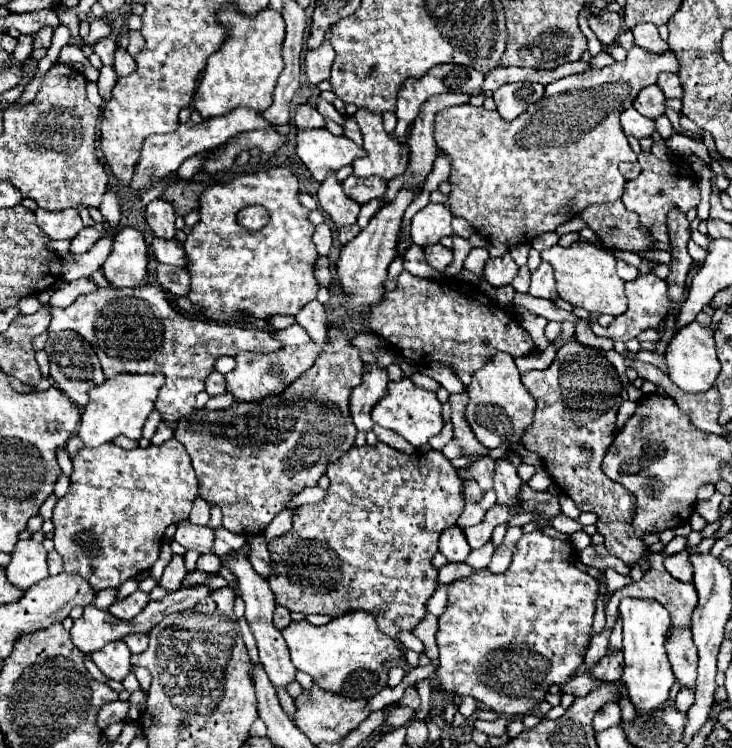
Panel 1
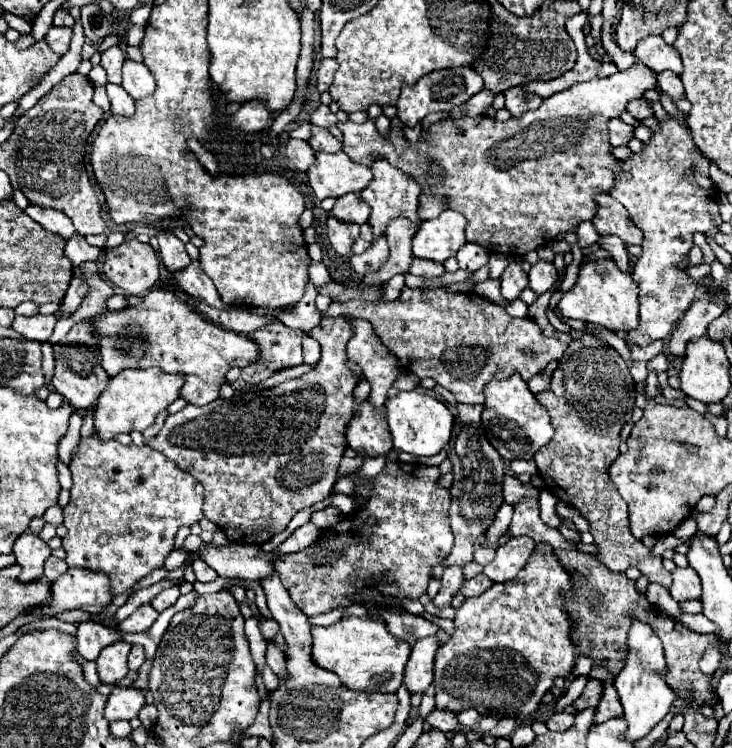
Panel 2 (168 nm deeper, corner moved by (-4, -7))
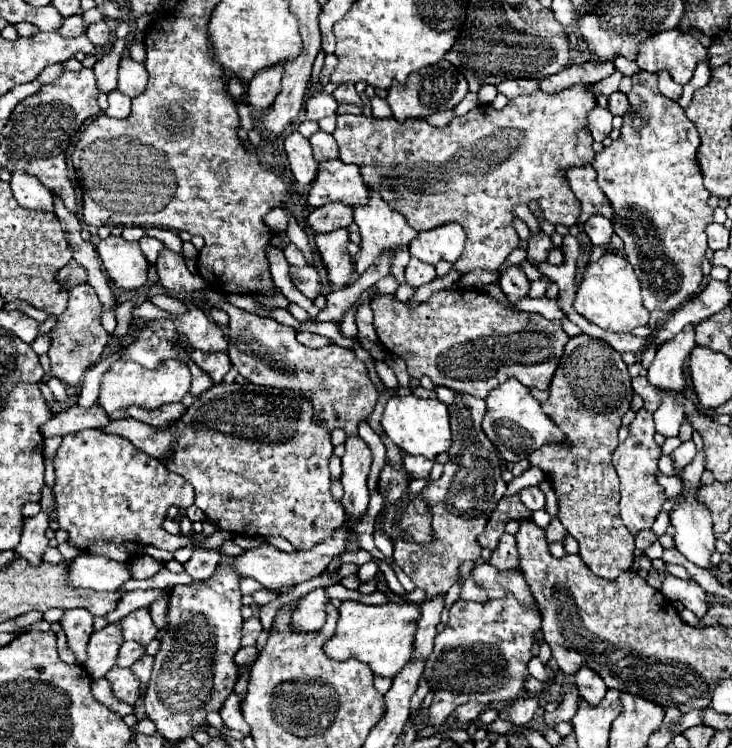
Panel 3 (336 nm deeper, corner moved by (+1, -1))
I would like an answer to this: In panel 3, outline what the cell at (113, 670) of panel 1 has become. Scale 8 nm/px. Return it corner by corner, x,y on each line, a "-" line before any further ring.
109,624
91,636
89,646
87,646
85,670
89,672
89,676
93,680
103,678
115,666
117,654
119,654
119,648
123,642
125,640
123,640
121,628
117,624

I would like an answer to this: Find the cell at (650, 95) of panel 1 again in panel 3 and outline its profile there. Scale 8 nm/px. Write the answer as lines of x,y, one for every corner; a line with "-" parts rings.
613,92
609,96
609,112
615,114
615,116
625,116
629,112
631,104
627,100
627,96
623,92

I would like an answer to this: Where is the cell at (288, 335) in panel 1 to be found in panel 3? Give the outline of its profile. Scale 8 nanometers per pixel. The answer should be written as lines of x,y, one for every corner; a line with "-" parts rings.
203,288
199,292
211,306
221,308
229,314
231,320
227,330
227,356
241,376
259,386
303,392
305,396
311,396
311,404
315,404
315,412
319,412
319,420
323,420
329,430
343,428
347,436
357,434
357,424
365,420
377,404
377,390
367,376
365,364
357,360
351,350
337,344
323,346
319,350
305,348
297,342
295,330
291,326
283,326
273,318
245,312
229,304
221,292
215,292
211,288

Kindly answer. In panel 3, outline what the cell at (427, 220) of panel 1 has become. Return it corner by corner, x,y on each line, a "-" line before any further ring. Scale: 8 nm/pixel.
443,224
427,232
419,232
417,238
411,240
409,252
411,256
427,262
437,264
439,260
455,262
465,244
465,230
459,224

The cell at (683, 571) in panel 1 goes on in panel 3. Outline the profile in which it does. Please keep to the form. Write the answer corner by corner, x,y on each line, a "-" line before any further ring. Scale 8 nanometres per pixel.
669,574
663,580
663,588
661,588
663,596
667,596
669,600
681,600
685,604
685,608
689,608
691,612
695,612
699,618
707,612
709,602
707,602
707,594
705,590
693,580
683,580
677,578
673,574

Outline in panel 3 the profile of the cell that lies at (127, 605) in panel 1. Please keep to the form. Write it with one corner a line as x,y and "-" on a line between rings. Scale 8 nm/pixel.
149,608
133,610
125,618
121,618
117,624
121,626
125,640
135,640
141,646
147,646
159,632
159,628
155,628
155,624
151,620

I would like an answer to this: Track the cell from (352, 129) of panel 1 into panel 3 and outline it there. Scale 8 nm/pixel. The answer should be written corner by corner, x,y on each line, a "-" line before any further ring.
575,84
555,94
537,90
531,96
517,96
515,100
509,100
503,110
479,104
465,116
453,118
443,128
435,128
417,118
399,122
393,116
373,118
363,114
337,114
337,128
333,136
339,144
339,158
343,158
343,162
357,164
363,172
365,184
377,190
391,208
397,208
403,216
407,216
413,228
421,232
447,222
457,222
465,228
465,250
455,264
455,268
465,274
479,268
497,270
509,252
519,246
521,238
513,228
513,220
517,218
513,208
517,204
537,202
541,216
553,226
563,224
571,228
577,224
581,202
575,198
567,182
567,170
591,164
595,158
593,136
587,128
587,116
595,106
597,94
591,90
591,84

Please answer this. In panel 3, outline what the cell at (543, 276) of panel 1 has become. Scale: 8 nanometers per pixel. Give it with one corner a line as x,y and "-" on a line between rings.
547,234
531,236
529,248
527,248
527,262
529,262
531,266
535,266
535,264
545,264
551,248
553,248
553,246
551,246
551,238
549,238

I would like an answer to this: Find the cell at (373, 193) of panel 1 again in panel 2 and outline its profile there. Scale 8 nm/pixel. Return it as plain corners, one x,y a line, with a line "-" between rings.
344,194
340,200
336,200
330,214
334,218
338,218
340,222
364,224
368,220
370,210
368,210
366,202
362,198
358,198
358,194

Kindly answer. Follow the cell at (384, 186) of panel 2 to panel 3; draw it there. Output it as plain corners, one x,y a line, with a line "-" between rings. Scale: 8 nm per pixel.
369,190
369,202
367,204
359,204
355,206
355,224
359,226
359,234
361,234
361,252
355,256
355,270
361,274
365,272
375,258
381,252
391,252
393,254
393,262
391,262
391,274
395,274
395,278
403,284
403,272
405,266
411,258
409,254
409,242
417,236
417,230
407,222
407,218
403,214
399,214
397,210
393,210
375,190

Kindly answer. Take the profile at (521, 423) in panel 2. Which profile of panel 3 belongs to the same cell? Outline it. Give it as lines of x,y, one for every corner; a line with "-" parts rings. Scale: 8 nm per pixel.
507,378
503,384
493,388
487,396
487,412
483,418
483,432
495,444
499,454
509,462
519,462
527,458
533,450
549,442
565,440
557,424
543,414
539,402
531,396
529,388
523,386
517,378

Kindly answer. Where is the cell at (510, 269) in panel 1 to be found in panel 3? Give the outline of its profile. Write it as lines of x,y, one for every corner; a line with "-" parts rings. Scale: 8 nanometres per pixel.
509,266
501,272
501,278
499,278
499,286
501,290
507,294
507,298
511,302
527,296
527,290
529,290
529,280
525,276
525,272
519,268
519,266

